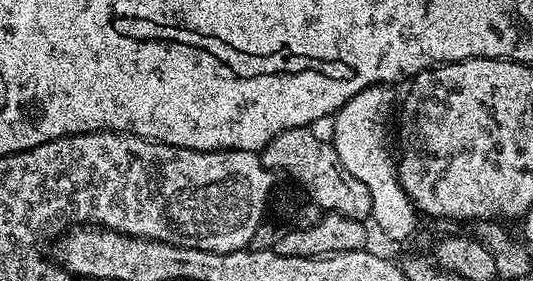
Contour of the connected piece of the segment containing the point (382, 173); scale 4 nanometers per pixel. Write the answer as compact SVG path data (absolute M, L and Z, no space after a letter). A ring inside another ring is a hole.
M386 86L365 88L339 108L334 116L336 134L333 146L348 174L352 174L352 178L360 178L360 182L368 186L368 194L372 194L372 224L390 240L406 240L413 234L420 213L398 180L397 167L392 163L392 144L386 141L390 115L396 112L396 100L394 104L394 96L390 92L393 91Z

